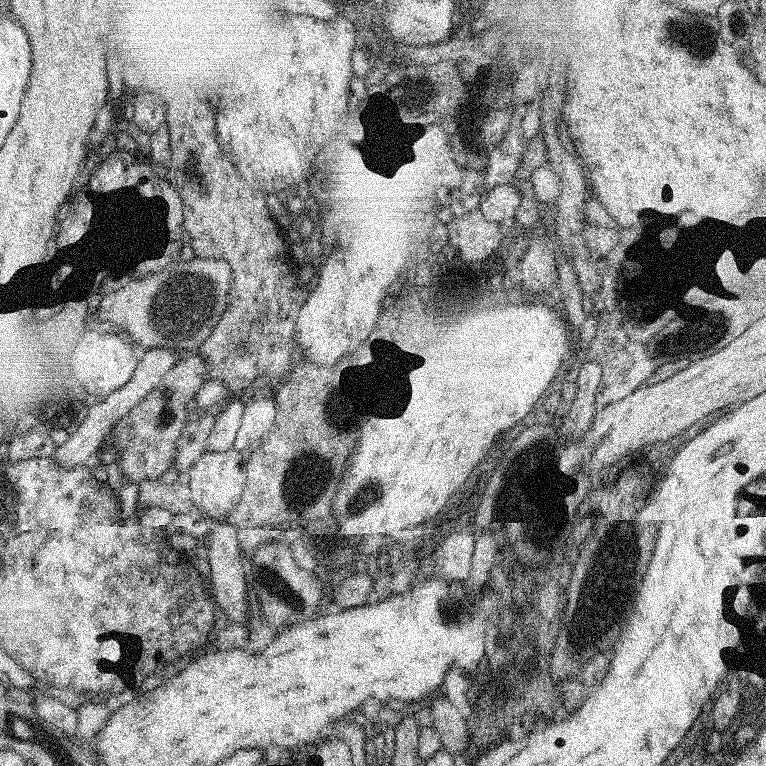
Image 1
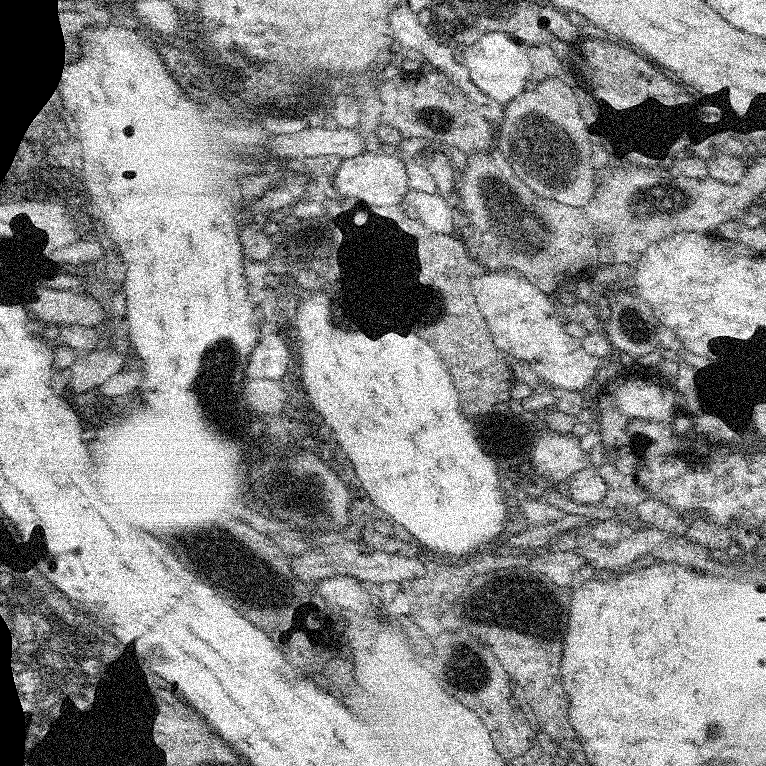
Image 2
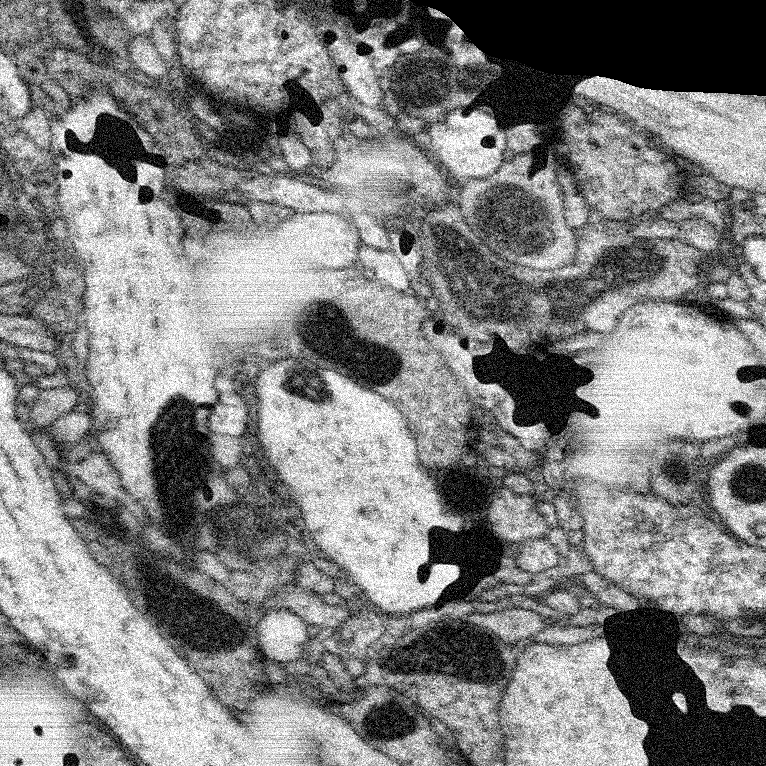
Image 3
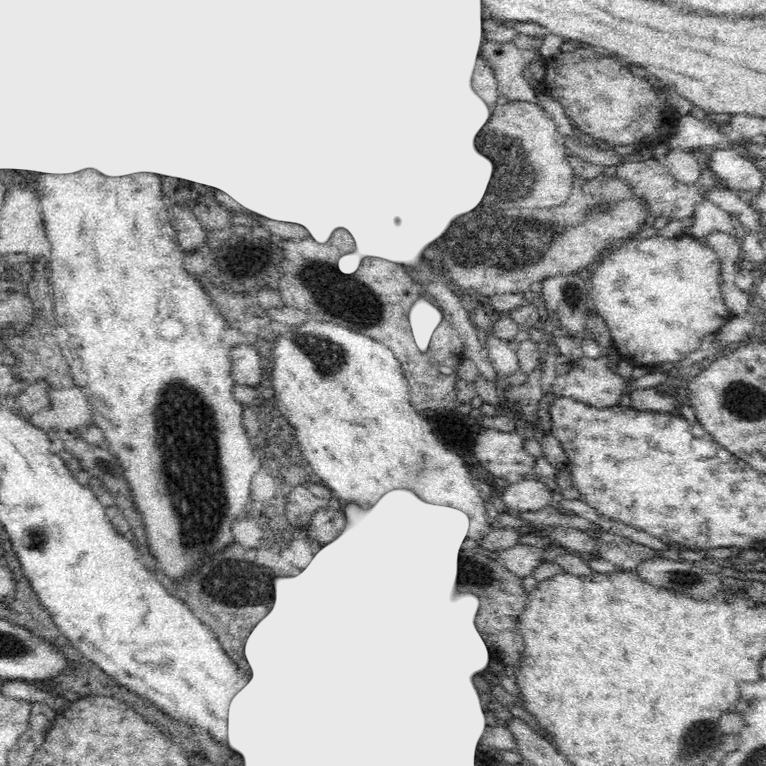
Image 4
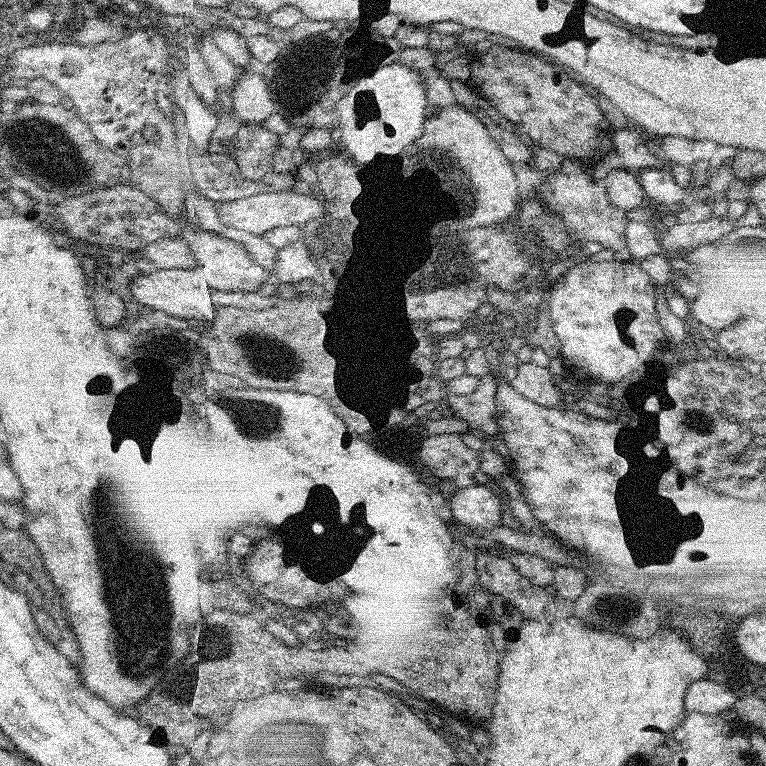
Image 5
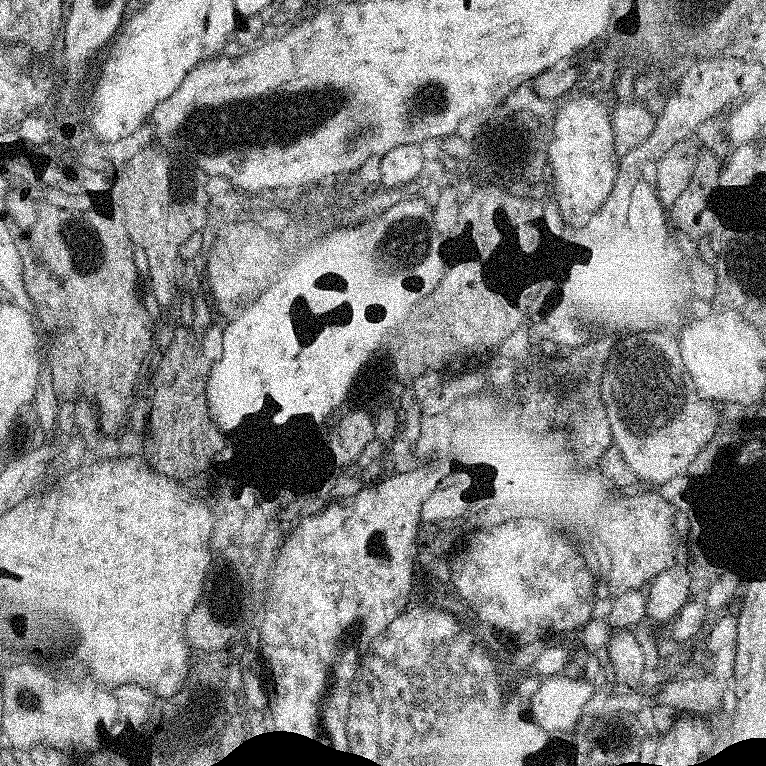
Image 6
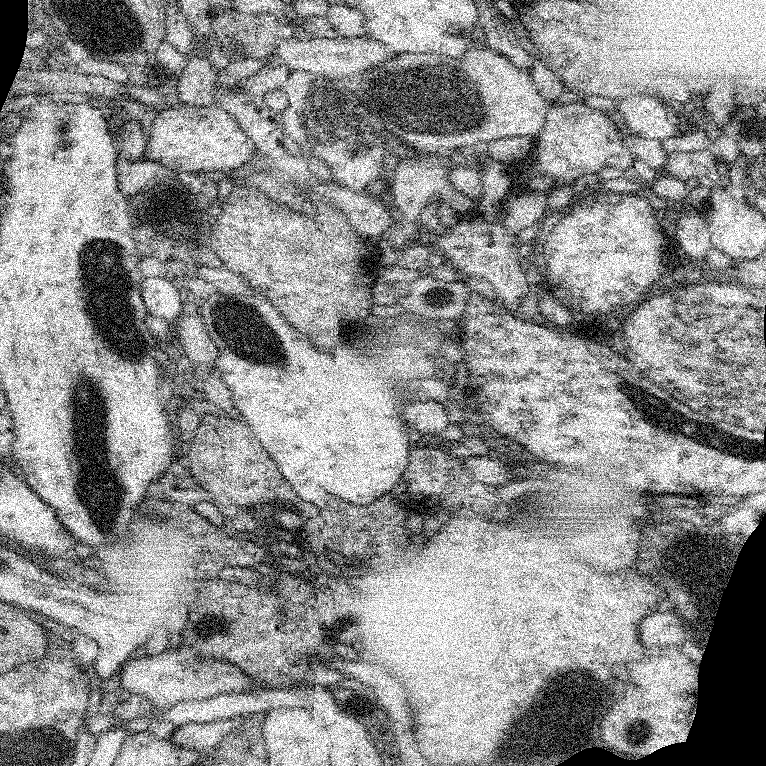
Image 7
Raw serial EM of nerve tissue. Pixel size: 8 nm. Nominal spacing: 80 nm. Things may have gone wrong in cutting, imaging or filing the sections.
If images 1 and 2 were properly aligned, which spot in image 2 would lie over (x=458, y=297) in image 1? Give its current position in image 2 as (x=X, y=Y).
(x=501, y=441)

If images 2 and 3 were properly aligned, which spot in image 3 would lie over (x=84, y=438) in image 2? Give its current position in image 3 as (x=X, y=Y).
(x=50, y=469)

